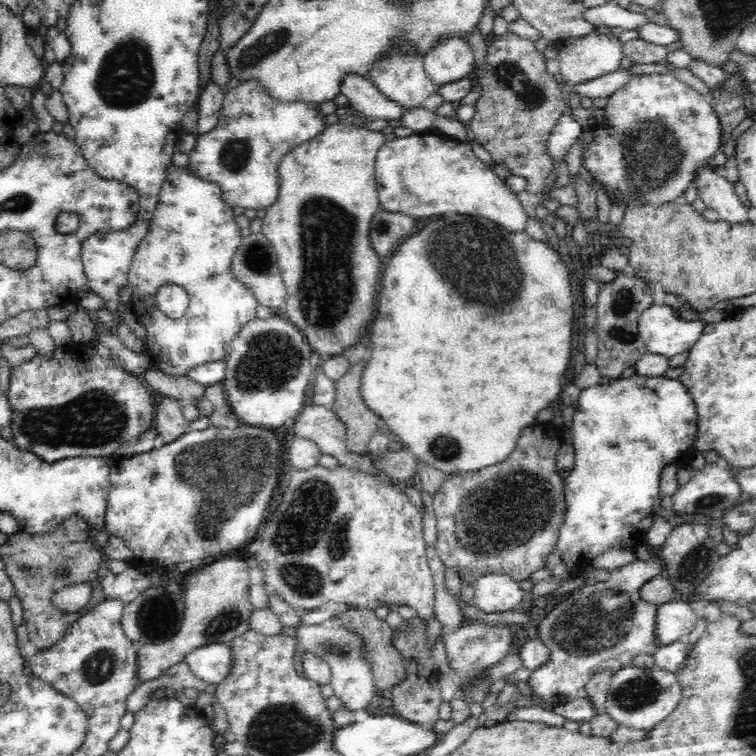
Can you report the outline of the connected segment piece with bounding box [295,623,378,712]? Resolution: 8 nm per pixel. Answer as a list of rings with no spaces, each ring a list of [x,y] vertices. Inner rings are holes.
[[[333,623],[306,624],[298,626],[295,638],[298,639],[298,652],[318,655],[327,662],[331,668],[333,695],[340,698],[346,710],[354,712],[370,706],[378,690],[374,685],[372,661],[366,657],[366,637],[362,633]]]

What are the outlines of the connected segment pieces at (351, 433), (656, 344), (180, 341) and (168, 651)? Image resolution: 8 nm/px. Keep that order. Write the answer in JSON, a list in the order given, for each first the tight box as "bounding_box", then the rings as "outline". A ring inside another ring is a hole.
[{"bounding_box":[333,361,380,456],"outline":[[[367,361],[351,365],[348,372],[335,382],[333,409],[346,426],[346,449],[355,455],[367,456],[368,444],[379,428],[380,417],[366,407],[359,391],[363,368]]]},{"bounding_box":[639,303,702,358],"outline":[[[651,303],[639,316],[639,334],[645,340],[647,352],[672,358],[689,352],[702,334],[702,327],[686,321],[672,306]]]},{"bounding_box":[128,163,257,376],"outline":[[[171,163],[165,169],[159,186],[158,203],[147,232],[135,246],[128,270],[128,285],[132,289],[130,306],[146,328],[147,346],[152,352],[155,368],[170,376],[184,376],[203,364],[224,360],[238,330],[247,321],[257,318],[257,297],[232,271],[233,256],[242,244],[241,229],[236,224],[232,209],[223,198],[220,184],[196,175],[190,165],[177,169]],[[164,284],[177,284],[188,293],[189,306],[182,317],[168,317],[159,309],[156,294]]]},{"bounding_box":[138,556,252,683],"outline":[[[226,556],[204,568],[196,566],[189,572],[186,589],[182,592],[185,611],[178,632],[161,643],[146,643],[138,649],[138,673],[141,683],[154,681],[170,666],[182,662],[195,648],[212,643],[230,642],[250,626],[252,606],[248,600],[248,562],[240,556]]]}]

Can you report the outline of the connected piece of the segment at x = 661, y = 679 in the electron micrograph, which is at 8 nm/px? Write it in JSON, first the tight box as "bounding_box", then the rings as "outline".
{"bounding_box":[607,664,682,730],"outline":[[[654,664],[652,669],[642,669],[624,665],[618,672],[612,673],[607,692],[607,715],[620,726],[652,730],[678,706],[682,698],[682,687],[678,683],[680,669],[660,668]]]}

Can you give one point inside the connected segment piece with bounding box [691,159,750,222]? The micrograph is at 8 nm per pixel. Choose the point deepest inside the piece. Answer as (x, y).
(714, 190)

